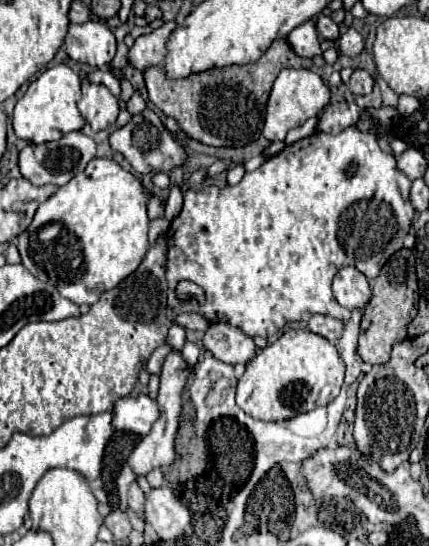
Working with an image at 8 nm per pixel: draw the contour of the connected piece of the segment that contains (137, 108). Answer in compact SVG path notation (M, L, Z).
M135 89L133 97L127 101L127 111L129 111L131 115L137 115L137 113L141 113L145 107L147 107L147 105L145 105L145 99L141 97L141 91Z

